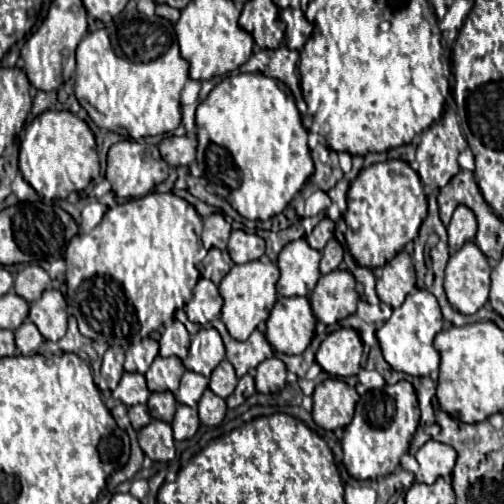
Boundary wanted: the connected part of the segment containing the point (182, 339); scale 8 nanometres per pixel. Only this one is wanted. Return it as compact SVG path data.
M174 321L162 333L162 339L160 339L160 355L162 357L176 355L176 357L184 359L188 355L188 345L190 345L190 335L188 335L186 327L180 321Z

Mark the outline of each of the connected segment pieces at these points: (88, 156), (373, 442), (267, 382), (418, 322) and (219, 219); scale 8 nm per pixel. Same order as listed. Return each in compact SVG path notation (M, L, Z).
M44 111L26 127L20 143L20 171L44 199L66 199L72 191L86 189L100 175L94 133L70 111Z
M398 381L394 385L384 385L382 389L368 391L356 403L352 423L344 427L342 461L346 471L360 481L390 475L400 465L402 453L408 451L418 423L420 409L412 383Z
M276 357L264 359L256 367L254 381L256 381L256 389L260 393L278 393L286 385L286 365Z
M416 289L406 297L406 301L398 309L394 309L392 317L378 329L376 335L384 359L392 365L392 369L414 377L424 377L436 371L440 365L440 355L432 347L434 335L440 333L440 329L442 329L442 313L436 297L428 289Z
M214 213L204 219L204 233L202 233L202 241L206 249L226 249L230 237L230 223L226 221L222 213Z

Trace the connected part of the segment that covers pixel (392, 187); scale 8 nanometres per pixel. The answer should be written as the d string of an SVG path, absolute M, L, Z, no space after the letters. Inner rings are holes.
M388 159L384 163L374 163L360 171L356 181L352 181L348 191L348 209L344 213L344 221L350 231L346 231L346 246L350 249L352 257L364 265L364 267L382 267L386 261L392 260L397 253L404 249L408 241L412 241L418 235L418 229L426 217L428 203L424 195L424 187L420 183L420 177L406 161L400 159Z

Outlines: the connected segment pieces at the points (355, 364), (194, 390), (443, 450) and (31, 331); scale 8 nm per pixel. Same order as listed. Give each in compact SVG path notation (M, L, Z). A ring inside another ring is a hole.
M346 327L332 331L320 343L316 363L334 377L356 375L362 363L362 339L358 331Z
M186 371L184 377L182 377L182 381L180 381L180 389L176 393L176 399L182 405L196 407L206 387L208 387L208 379L204 375L194 373L194 371Z
M428 441L420 451L416 453L416 459L420 463L420 469L416 473L416 481L432 485L438 477L450 477L454 463L456 463L456 451L440 441Z
M26 319L26 321L18 327L18 331L16 331L14 335L16 335L16 347L20 349L22 355L36 353L36 349L44 343L44 337L40 335L38 327L36 327L30 319Z

